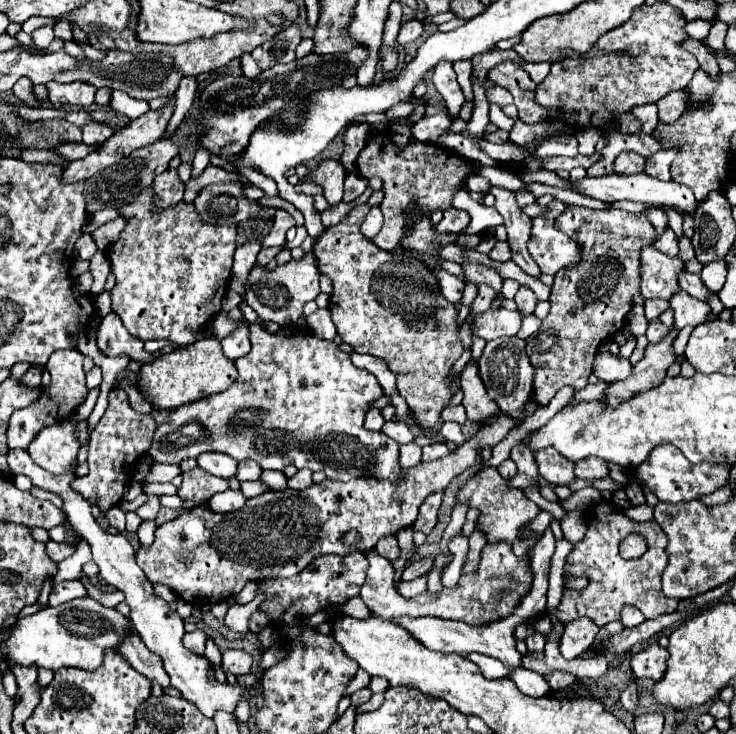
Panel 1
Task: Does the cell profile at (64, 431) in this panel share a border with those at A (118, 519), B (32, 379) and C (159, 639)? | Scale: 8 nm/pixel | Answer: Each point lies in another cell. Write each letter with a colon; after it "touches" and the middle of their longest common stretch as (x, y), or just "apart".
A: apart
B: apart
C: touches (46, 469)

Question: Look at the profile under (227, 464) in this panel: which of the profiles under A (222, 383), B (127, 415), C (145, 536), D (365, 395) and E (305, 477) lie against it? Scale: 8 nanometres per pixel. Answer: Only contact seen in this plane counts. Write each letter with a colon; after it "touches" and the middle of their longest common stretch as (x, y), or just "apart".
A: apart
B: apart
C: apart
D: touches (219, 452)
E: apart

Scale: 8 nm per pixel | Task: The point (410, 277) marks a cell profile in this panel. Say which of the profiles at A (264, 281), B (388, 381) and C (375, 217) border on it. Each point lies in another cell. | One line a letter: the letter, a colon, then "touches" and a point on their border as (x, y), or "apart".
A: touches (316, 263)
B: touches (392, 371)
C: touches (362, 223)

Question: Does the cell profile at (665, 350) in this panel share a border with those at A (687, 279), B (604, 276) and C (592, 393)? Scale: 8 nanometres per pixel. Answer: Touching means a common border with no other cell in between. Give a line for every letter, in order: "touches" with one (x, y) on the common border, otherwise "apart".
A: apart
B: apart
C: touches (606, 389)

